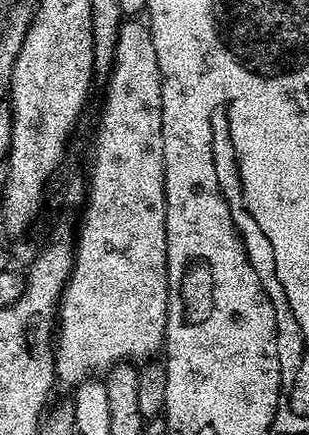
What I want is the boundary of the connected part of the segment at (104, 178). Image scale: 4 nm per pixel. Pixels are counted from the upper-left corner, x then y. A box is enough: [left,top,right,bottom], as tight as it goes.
[55,19,167,386]

